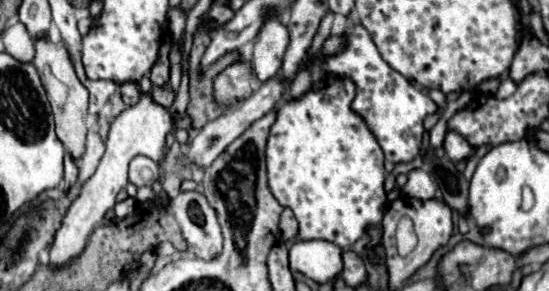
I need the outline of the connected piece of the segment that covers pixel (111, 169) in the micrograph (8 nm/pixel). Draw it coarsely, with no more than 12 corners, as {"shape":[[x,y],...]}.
{"shape":[[142,93],[112,123],[106,153],[70,205],[50,265],[82,253],[128,183],[136,155],[154,161],[172,131],[168,109]]}

